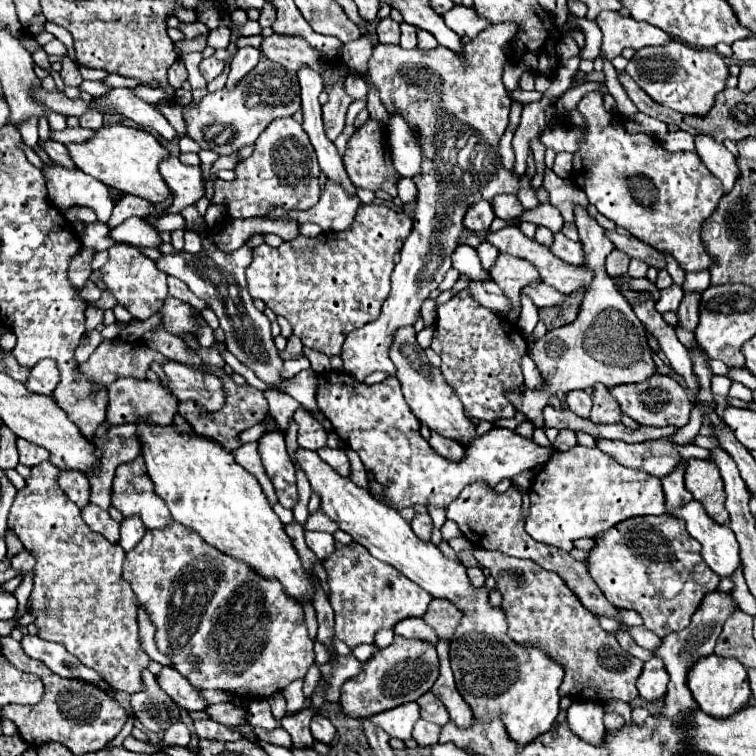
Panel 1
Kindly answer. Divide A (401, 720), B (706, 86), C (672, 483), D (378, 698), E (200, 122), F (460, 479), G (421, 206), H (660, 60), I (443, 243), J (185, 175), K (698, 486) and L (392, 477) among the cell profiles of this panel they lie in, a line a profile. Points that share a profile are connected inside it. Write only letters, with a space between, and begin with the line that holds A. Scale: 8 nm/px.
A
B H
C
D
E
F L
G I
J
K

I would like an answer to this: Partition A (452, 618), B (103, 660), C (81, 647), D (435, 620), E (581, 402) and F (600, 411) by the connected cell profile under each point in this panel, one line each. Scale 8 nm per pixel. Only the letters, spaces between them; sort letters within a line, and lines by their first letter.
A D
B C
E
F

